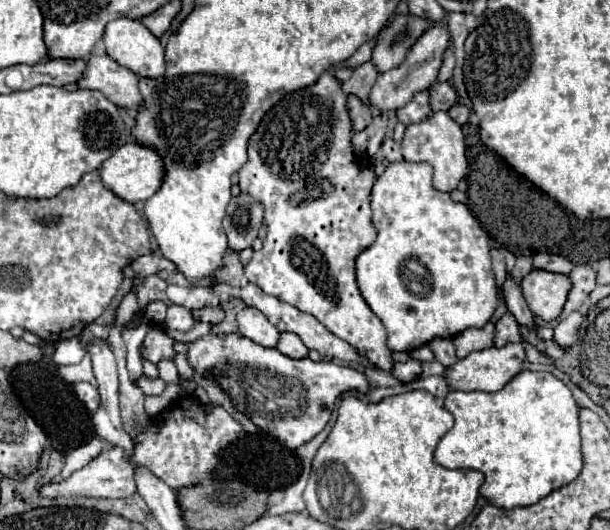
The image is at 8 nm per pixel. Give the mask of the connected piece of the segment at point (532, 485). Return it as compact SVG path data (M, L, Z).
M520 371L496 393L450 391L444 407L452 413L454 427L436 445L434 461L448 469L476 469L484 473L480 495L496 507L514 509L534 505L554 489L574 481L582 469L578 405L570 389L552 373Z

